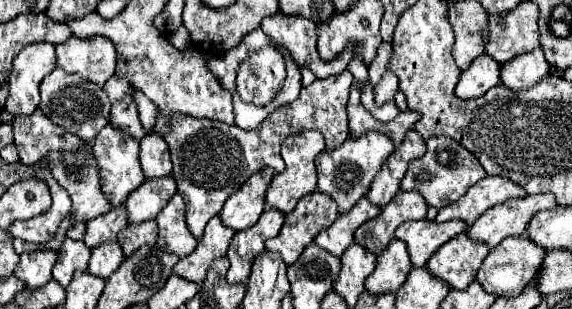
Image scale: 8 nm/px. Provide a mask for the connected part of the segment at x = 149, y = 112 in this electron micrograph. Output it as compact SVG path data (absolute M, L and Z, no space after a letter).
M133 89L133 97L135 97L135 103L139 107L139 119L143 123L145 129L151 129L155 125L155 119L159 115L159 109L153 101L149 101L145 95L141 95L137 89Z

